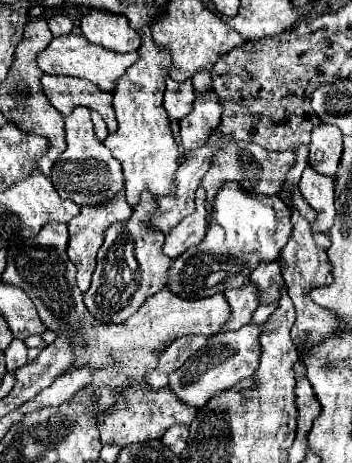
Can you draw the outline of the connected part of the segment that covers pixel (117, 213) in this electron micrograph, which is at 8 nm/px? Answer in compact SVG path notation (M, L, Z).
M123 191L119 193L119 199L115 203L109 203L107 207L81 207L79 215L69 221L69 243L67 243L67 255L71 263L77 267L77 285L81 291L87 291L91 283L91 275L95 271L95 257L103 243L103 233L113 223L127 223L131 219L131 207L127 207Z

